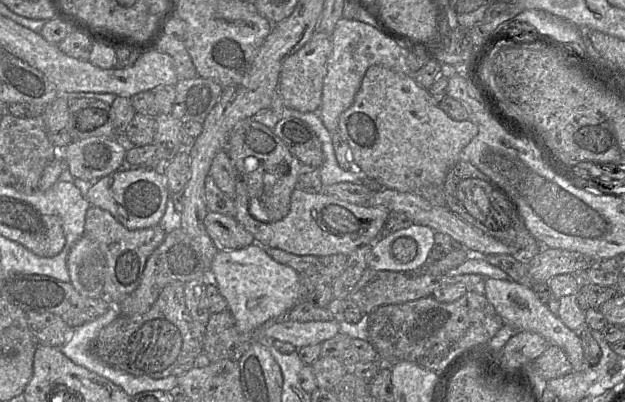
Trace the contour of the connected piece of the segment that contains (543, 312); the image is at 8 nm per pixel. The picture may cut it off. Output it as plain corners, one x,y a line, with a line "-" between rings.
486,278
484,295
501,316
503,324
511,326
516,331
532,331
541,334
550,345
556,345
566,353
573,371
585,369
586,361
578,333
568,328
558,315
553,314
548,305
538,298
531,286
522,285
513,280

